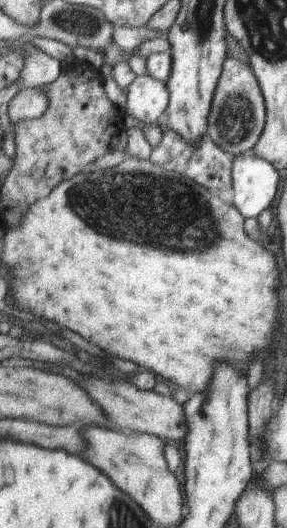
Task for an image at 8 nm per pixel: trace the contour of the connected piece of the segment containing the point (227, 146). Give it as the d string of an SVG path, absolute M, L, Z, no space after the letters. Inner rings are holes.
M234 58L226 59L209 119L208 136L216 146L234 157L251 152L261 140L267 121L267 106L261 83L250 64Z

